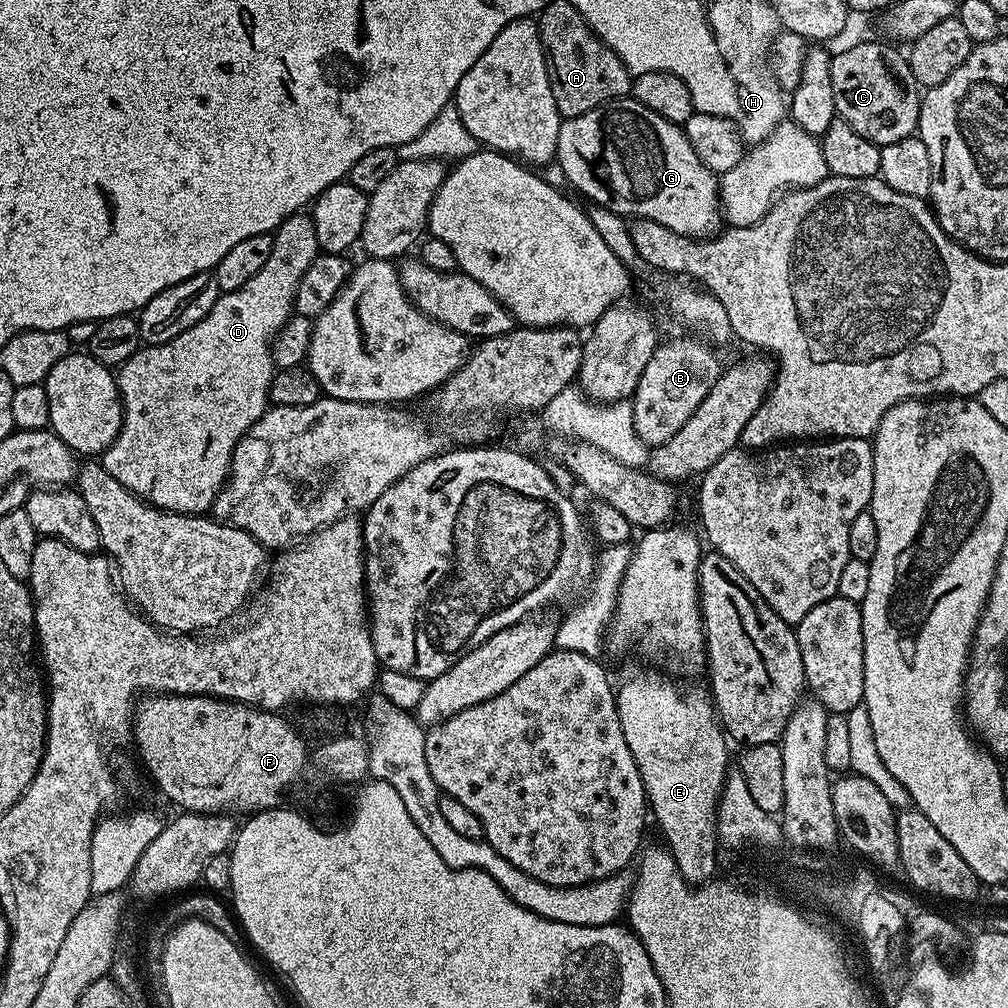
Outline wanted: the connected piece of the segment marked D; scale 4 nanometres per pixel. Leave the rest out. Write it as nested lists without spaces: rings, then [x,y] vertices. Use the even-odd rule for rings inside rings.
[[[297,214],[286,217],[276,227],[272,236],[272,249],[270,250],[270,258],[266,258],[266,266],[262,266],[262,270],[258,270],[258,274],[254,274],[254,278],[250,278],[250,282],[246,282],[246,286],[238,286],[238,290],[233,292],[221,292],[212,309],[201,320],[194,322],[194,326],[182,330],[182,334],[170,338],[170,342],[140,347],[126,363],[119,365],[115,377],[116,385],[120,388],[120,400],[124,404],[124,424],[120,428],[118,438],[114,438],[114,442],[102,454],[102,463],[110,474],[110,478],[122,482],[122,486],[126,486],[126,490],[130,490],[147,504],[153,504],[155,508],[160,508],[164,512],[204,514],[211,509],[218,494],[224,489],[224,482],[227,480],[229,472],[232,471],[232,455],[236,444],[251,432],[254,422],[258,422],[258,418],[262,418],[262,414],[267,412],[270,407],[268,391],[274,375],[272,345],[276,343],[276,337],[284,329],[284,325],[292,319],[296,307],[296,291],[298,284],[302,282],[302,274],[306,274],[306,270],[310,270],[310,262],[314,262],[314,258],[318,255],[321,255],[321,250],[318,246],[318,233],[314,230],[311,215]]]

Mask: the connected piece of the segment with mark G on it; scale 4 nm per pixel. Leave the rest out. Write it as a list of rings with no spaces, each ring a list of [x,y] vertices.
[[[635,98],[610,100],[599,104],[581,116],[570,116],[560,121],[555,163],[560,164],[564,176],[586,196],[593,205],[608,207],[625,218],[653,219],[678,234],[708,238],[722,228],[720,181],[694,154],[683,127],[671,124],[662,114],[654,114]]]

